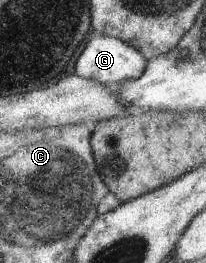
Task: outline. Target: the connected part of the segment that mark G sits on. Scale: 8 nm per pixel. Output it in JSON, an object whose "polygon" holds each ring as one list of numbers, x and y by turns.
{"polygon":[[94,34,93,38,87,41,73,65,75,76,85,78,86,80,93,80,108,87,119,85,120,82,126,80,135,79,145,69,146,59,139,51,120,39,99,34]]}

